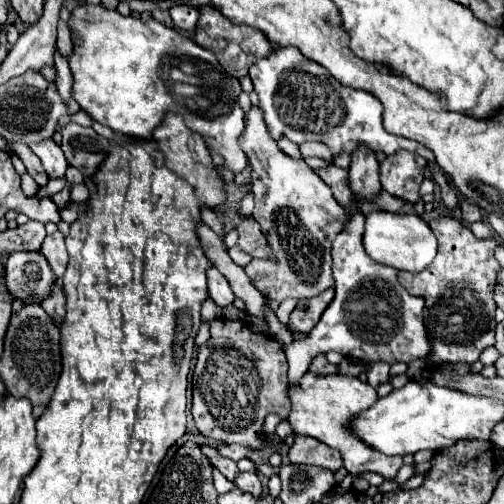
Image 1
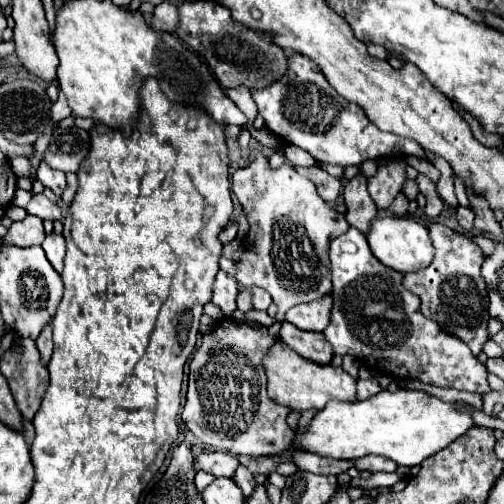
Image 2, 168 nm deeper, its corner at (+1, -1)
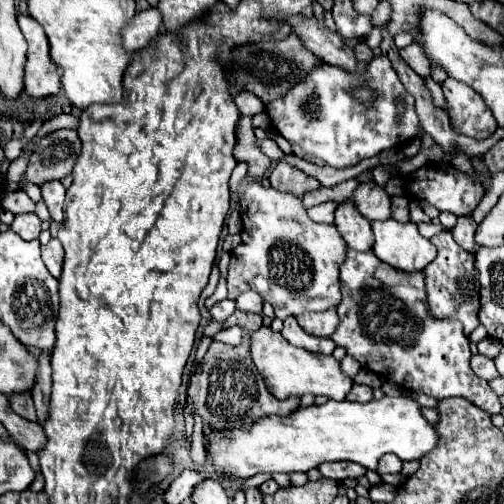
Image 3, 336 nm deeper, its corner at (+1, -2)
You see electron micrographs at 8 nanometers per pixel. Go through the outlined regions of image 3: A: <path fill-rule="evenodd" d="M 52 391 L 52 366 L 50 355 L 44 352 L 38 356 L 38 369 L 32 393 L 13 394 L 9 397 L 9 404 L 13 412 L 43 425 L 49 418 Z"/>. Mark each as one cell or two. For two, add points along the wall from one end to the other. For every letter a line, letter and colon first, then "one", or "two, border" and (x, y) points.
A: two, border (32, 393), (31, 397), (35, 408), (36, 421)

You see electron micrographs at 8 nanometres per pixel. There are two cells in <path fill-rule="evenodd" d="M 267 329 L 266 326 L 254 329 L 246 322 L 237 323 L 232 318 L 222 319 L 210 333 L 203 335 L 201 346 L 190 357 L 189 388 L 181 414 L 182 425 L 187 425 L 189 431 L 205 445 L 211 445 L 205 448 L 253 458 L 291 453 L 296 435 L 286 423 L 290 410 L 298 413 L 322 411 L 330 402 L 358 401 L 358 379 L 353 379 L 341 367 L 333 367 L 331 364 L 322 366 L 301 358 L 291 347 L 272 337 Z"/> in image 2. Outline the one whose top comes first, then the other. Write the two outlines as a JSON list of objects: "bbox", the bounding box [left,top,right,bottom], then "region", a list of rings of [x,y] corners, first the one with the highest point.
[{"bbox":[181,318,296,458],"region":[[[232,318],[222,319],[210,333],[203,335],[201,346],[198,346],[190,357],[189,388],[181,414],[182,425],[187,425],[189,431],[205,445],[211,445],[205,448],[253,458],[291,453],[296,435],[286,423],[290,409],[273,402],[268,395],[268,378],[263,360],[277,339],[272,337],[267,329],[266,326],[254,329],[253,326],[246,325],[246,322],[237,323]]]},{"bbox":[263,340,358,413],"region":[[[276,340],[268,355],[263,360],[265,374],[268,378],[268,395],[273,402],[288,406],[298,413],[305,411],[322,411],[330,402],[353,403],[357,400],[356,384],[358,379],[346,373],[341,367],[318,365],[301,358],[291,347],[281,340]]]}]

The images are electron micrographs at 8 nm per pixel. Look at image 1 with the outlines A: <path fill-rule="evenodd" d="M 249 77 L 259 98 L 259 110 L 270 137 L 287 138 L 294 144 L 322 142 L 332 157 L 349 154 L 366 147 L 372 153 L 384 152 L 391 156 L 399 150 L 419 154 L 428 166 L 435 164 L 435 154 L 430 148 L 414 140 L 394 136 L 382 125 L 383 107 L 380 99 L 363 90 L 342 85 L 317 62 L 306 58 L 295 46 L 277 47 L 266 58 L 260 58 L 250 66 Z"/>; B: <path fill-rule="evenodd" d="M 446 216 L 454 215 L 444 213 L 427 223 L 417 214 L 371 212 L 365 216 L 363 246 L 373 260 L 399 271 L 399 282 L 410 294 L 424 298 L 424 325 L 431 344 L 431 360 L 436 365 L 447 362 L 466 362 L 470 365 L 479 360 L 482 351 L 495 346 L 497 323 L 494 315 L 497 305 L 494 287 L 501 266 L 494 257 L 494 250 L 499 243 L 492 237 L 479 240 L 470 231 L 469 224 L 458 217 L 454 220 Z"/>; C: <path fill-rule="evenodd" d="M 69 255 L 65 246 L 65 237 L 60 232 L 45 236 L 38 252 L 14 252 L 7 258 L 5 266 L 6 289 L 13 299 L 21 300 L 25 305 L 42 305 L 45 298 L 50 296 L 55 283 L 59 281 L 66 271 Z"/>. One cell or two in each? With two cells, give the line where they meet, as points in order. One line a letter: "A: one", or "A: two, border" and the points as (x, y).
A: one
B: two, border (429, 223), (428, 226), (436, 238), (436, 253), (433, 259), (421, 271), (399, 271)
C: two, border (38, 251), (44, 256), (49, 267), (58, 277)

